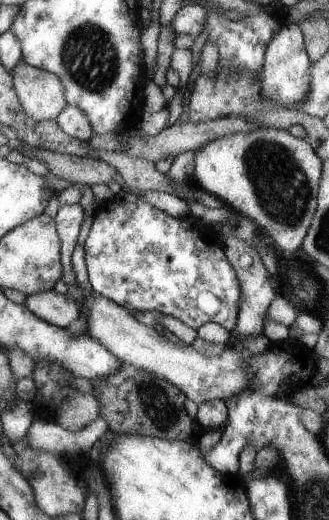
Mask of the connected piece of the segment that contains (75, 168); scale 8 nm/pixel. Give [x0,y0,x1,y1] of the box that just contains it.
[27,148,115,186]

